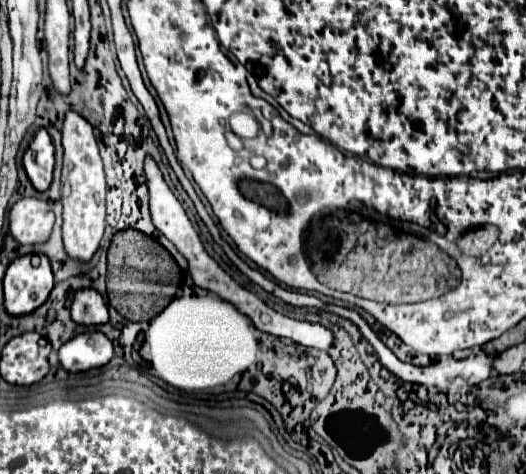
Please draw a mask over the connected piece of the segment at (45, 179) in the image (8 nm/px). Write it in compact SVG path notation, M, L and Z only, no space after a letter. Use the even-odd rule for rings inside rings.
M39 129L33 137L25 157L23 157L25 171L33 183L33 187L43 193L51 185L53 167L55 167L55 149L49 133L45 129Z

